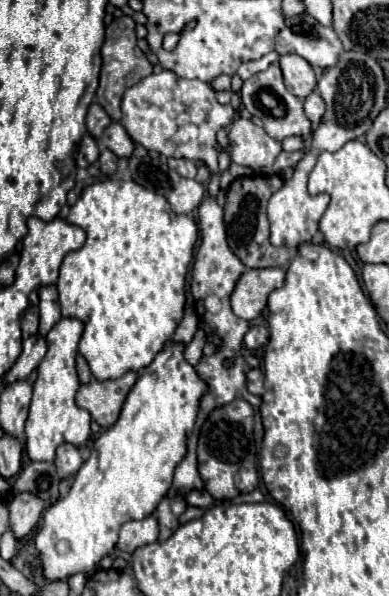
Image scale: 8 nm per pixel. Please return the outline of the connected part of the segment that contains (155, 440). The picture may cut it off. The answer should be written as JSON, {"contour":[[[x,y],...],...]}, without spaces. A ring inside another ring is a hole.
{"contour":[[[170,340],[154,358],[154,362],[140,372],[140,378],[132,386],[122,406],[118,422],[94,441],[96,451],[91,452],[89,459],[77,472],[70,492],[44,512],[44,524],[34,542],[40,550],[44,576],[48,580],[64,580],[76,572],[84,572],[90,576],[94,572],[94,566],[114,550],[120,526],[128,520],[150,516],[162,496],[170,490],[174,468],[186,456],[186,440],[194,430],[200,400],[204,394],[208,394],[208,384],[200,378],[196,368],[186,362],[184,350],[186,344]]]}

